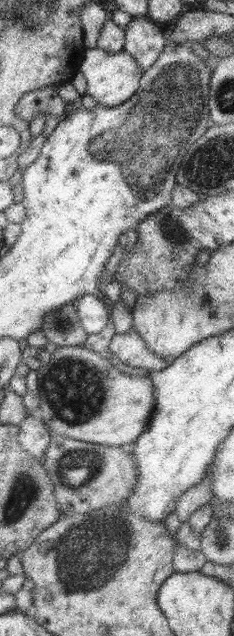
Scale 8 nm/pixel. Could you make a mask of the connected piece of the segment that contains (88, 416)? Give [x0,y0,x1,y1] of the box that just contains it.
[37,345,157,447]

